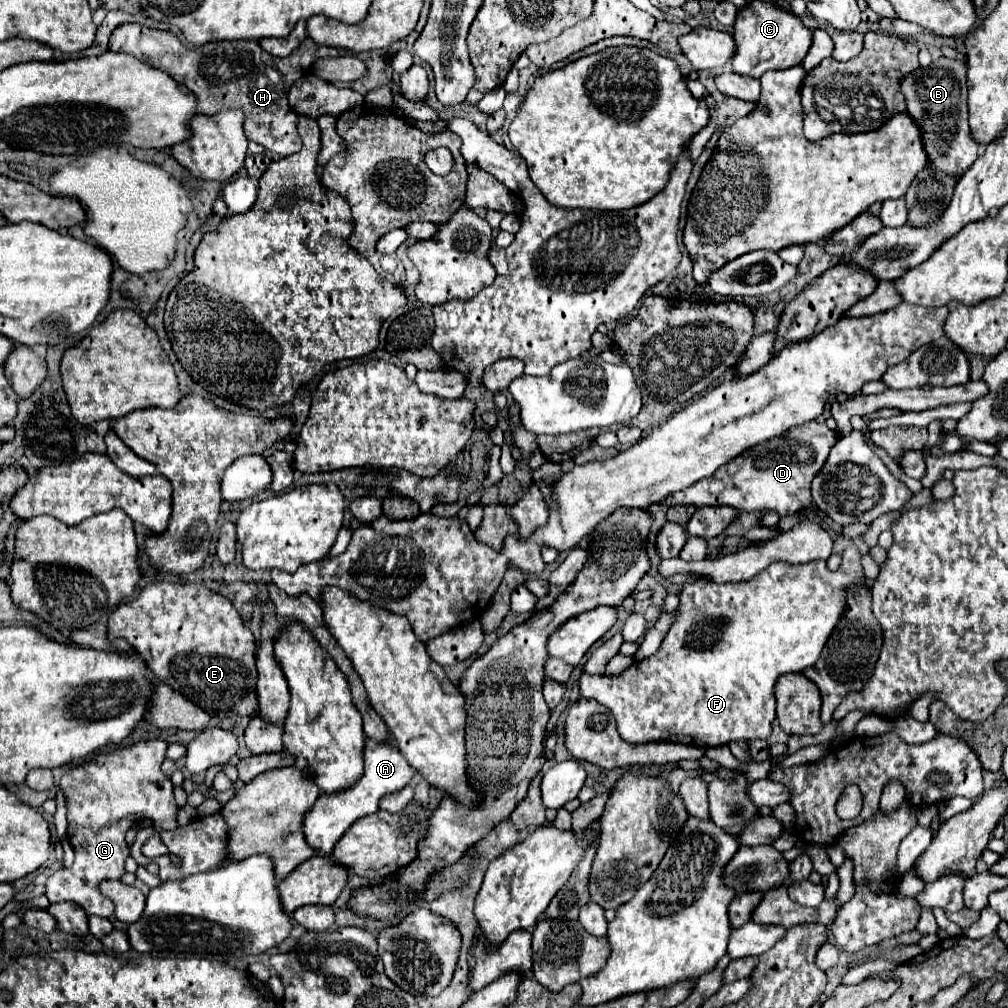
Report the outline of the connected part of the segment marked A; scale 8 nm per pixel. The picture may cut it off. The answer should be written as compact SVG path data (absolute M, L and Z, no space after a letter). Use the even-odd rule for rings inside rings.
M372 738L366 740L364 746L364 774L358 784L334 794L322 794L314 808L304 816L304 834L306 842L320 850L320 854L330 854L334 844L342 838L342 834L362 816L374 814L378 810L378 800L386 794L398 792L410 784L416 770L406 762L406 758L396 750L392 742L376 742Z

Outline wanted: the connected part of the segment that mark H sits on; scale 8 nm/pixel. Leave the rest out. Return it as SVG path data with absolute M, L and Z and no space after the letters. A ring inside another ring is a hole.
M122 24L112 36L108 50L124 52L140 60L152 60L156 68L164 68L178 84L184 84L194 92L198 114L216 114L218 108L238 108L246 116L246 136L266 150L282 156L296 154L300 150L298 136L298 114L290 108L286 96L290 86L304 76L306 64L312 64L320 56L336 56L336 48L316 46L306 38L298 50L286 58L270 56L258 44L258 40L212 40L202 48L186 48L176 34L168 30L152 30L142 24ZM174 42L178 50L174 52Z

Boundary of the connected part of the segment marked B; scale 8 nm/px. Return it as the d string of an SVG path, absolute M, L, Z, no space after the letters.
M940 58L930 68L918 68L902 80L902 94L908 102L908 114L920 124L924 134L924 148L930 156L930 166L954 176L956 180L978 158L978 144L970 136L968 106L966 106L966 62Z

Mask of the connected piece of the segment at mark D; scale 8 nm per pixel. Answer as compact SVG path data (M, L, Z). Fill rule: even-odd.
M810 422L790 432L768 440L766 444L756 444L754 448L742 452L714 472L714 476L706 480L698 480L690 488L682 492L674 492L674 496L666 496L666 500L658 502L664 508L672 506L732 506L736 510L754 512L754 510L776 510L780 516L794 514L812 502L810 482L824 466L830 448L838 440L838 432L830 430L826 424Z

